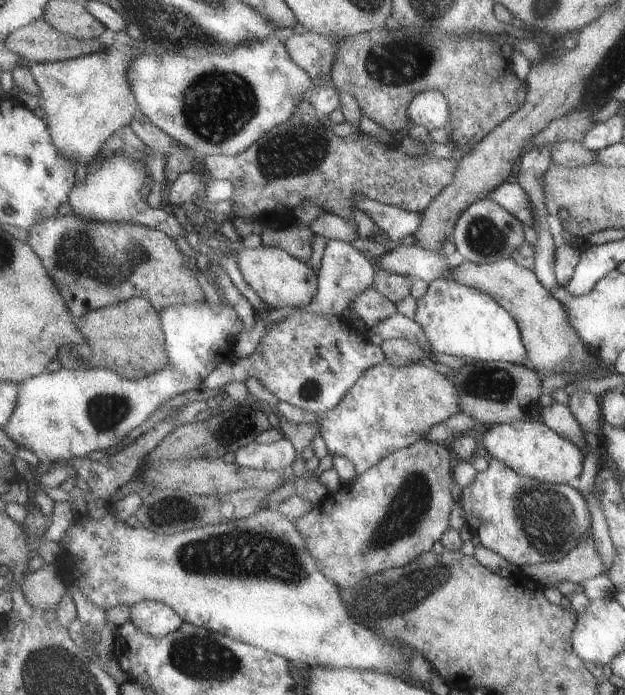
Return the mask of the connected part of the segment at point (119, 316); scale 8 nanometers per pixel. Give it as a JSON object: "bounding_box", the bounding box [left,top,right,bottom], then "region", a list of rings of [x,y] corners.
{"bounding_box":[75,298,167,380],"region":[[[131,298],[127,302],[95,310],[75,320],[77,328],[87,336],[93,350],[93,366],[103,366],[119,372],[129,380],[143,380],[167,368],[167,340],[161,324],[161,312],[147,298]]]}

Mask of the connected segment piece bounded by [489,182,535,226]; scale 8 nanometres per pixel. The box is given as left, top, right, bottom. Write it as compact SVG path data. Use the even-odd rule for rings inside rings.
M505 182L501 184L497 190L491 192L489 196L491 200L499 202L505 210L509 210L513 216L517 216L521 222L525 222L527 226L535 224L535 212L533 212L533 204L529 200L527 190L521 184L511 184Z

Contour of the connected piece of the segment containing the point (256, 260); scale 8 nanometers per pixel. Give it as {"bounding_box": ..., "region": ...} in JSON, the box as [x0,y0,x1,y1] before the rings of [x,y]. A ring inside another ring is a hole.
{"bounding_box":[233,246,319,310],"region":[[[259,246],[259,248],[233,248],[237,254],[241,272],[249,286],[261,296],[263,302],[267,302],[273,310],[275,308],[307,308],[315,296],[319,294],[319,272],[309,268],[305,262],[299,258],[291,256],[283,248],[269,248],[269,246]]]}

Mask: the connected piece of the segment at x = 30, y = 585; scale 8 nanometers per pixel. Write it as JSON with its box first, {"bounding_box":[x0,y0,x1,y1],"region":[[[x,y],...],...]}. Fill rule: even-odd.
{"bounding_box":[21,564,69,610],"region":[[[47,564],[37,572],[25,574],[25,580],[21,582],[21,590],[23,590],[25,602],[29,602],[33,608],[57,610],[69,586],[59,578],[57,566]]]}

